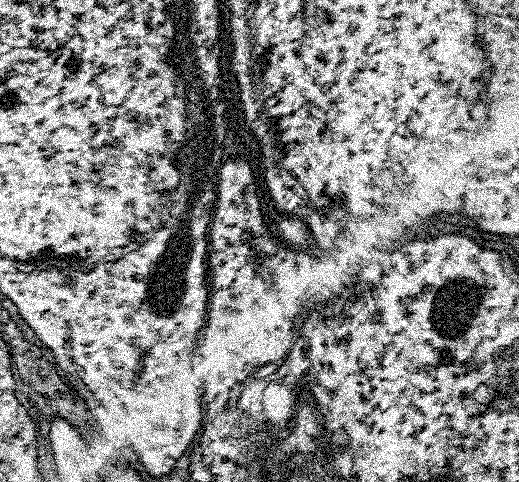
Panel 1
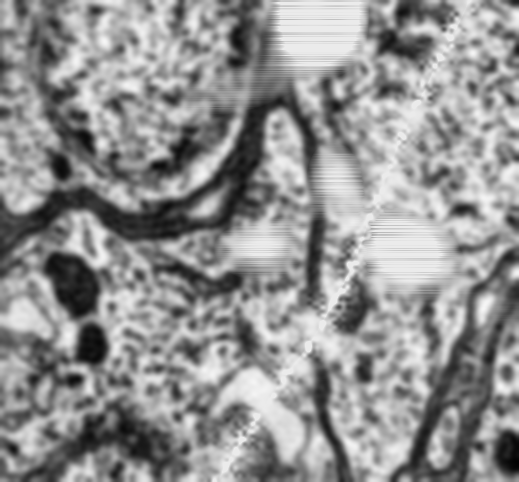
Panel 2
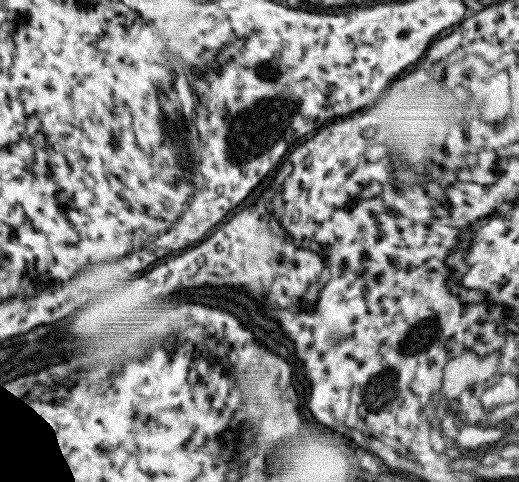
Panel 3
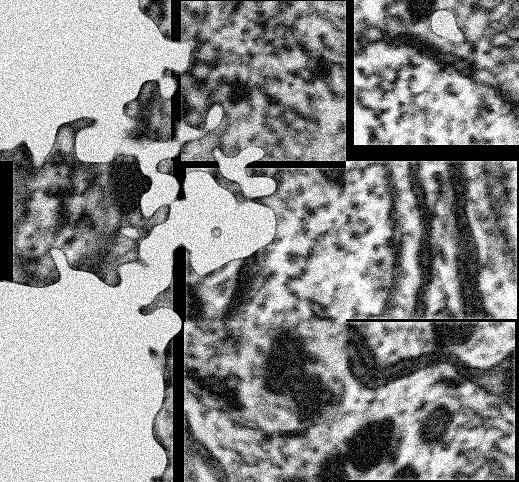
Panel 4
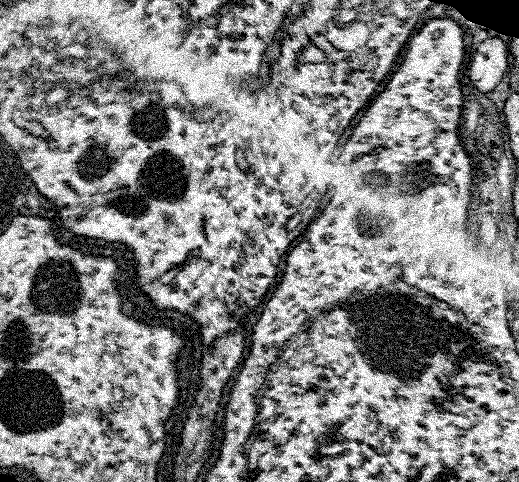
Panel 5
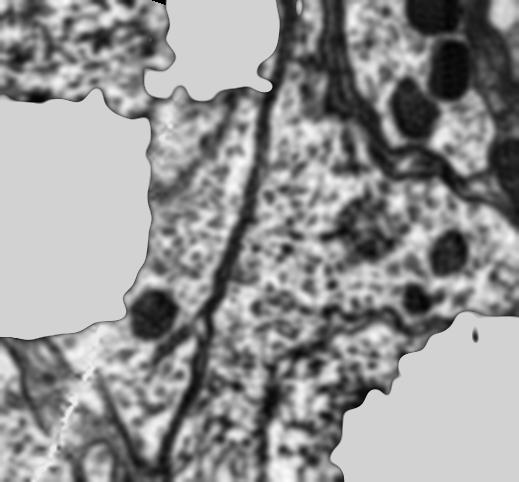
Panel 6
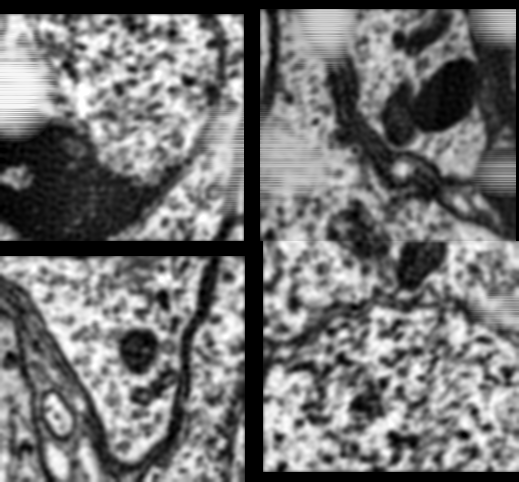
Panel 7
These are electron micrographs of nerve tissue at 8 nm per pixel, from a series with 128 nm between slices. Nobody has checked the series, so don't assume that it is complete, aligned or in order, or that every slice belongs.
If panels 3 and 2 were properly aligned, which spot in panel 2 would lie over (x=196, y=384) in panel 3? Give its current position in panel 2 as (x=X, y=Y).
(x=166, y=106)

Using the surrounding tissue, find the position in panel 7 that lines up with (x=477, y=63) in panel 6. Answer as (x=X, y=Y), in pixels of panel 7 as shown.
(x=483, y=79)

